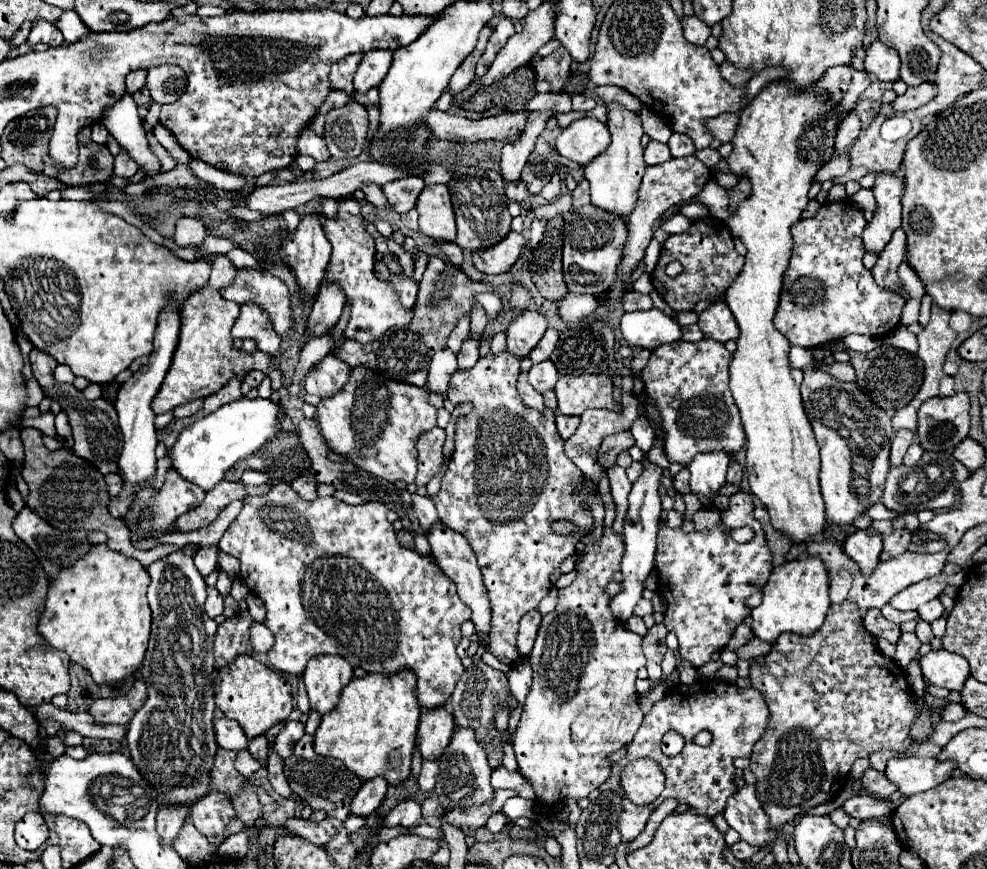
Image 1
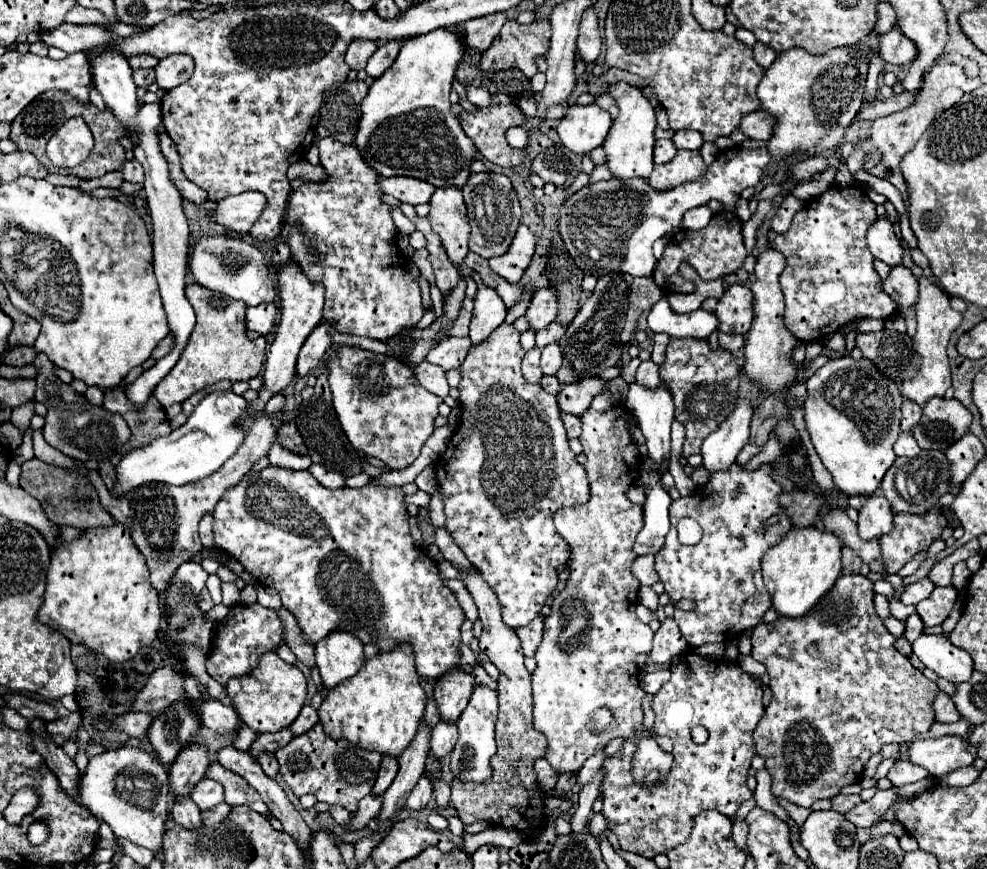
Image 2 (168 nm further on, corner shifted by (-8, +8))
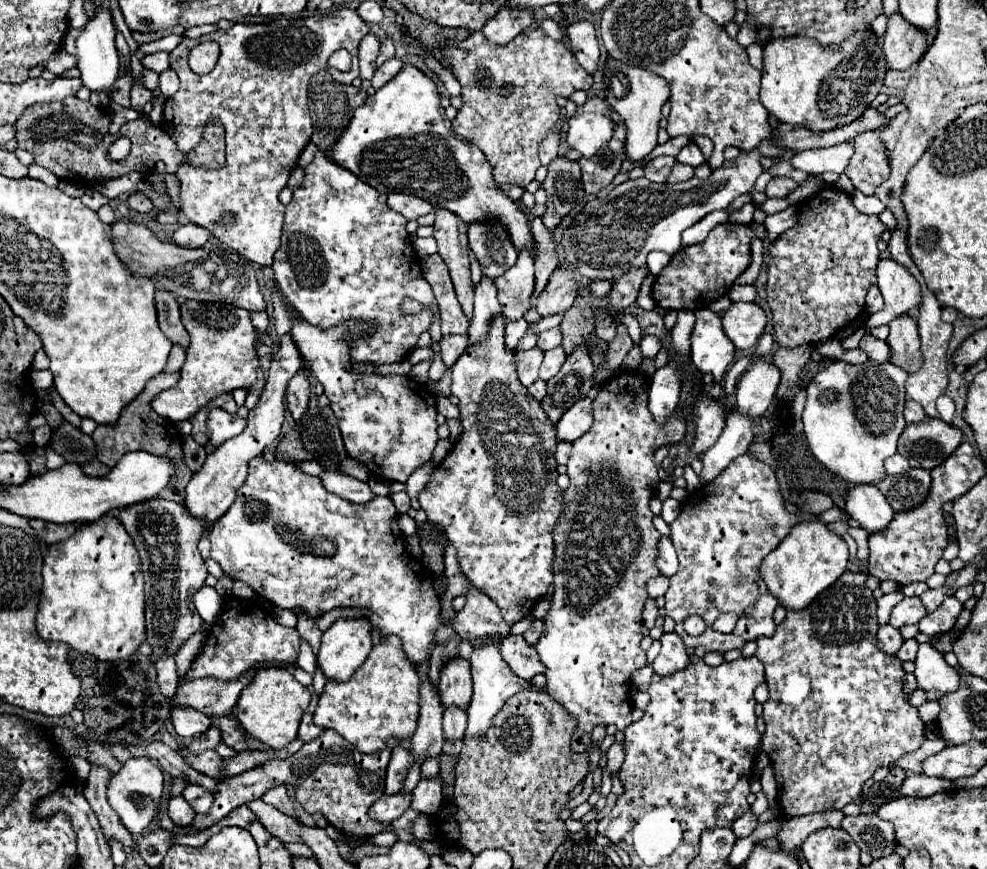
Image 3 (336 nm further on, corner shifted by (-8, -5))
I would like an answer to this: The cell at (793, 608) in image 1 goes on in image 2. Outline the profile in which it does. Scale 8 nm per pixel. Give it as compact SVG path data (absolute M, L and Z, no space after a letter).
M810 526L800 530L792 528L780 544L772 546L764 554L762 560L764 584L772 596L772 608L778 612L778 616L802 618L818 604L822 596L826 596L834 588L842 572L840 550L842 544L836 536Z

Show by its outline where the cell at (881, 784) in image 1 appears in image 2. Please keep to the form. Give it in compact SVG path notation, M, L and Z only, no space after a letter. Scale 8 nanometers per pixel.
M896 760L896 764L888 772L888 780L894 786L906 786L906 784L918 782L926 776L928 776L928 772L924 772L924 768L912 764L912 762L904 762L904 760Z

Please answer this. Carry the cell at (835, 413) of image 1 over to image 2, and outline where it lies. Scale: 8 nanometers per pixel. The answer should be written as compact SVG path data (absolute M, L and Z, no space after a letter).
M850 356L830 360L826 366L818 368L808 378L806 386L806 428L836 488L846 496L874 494L886 470L896 460L892 446L900 436L902 418L898 386L882 376L870 360L852 360Z

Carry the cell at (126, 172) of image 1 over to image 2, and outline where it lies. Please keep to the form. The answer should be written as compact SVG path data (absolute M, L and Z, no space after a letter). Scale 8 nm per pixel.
M126 160L122 166L122 174L124 174L124 180L128 180L128 182L142 182L144 180L144 172L140 168L140 162L136 162L136 160Z

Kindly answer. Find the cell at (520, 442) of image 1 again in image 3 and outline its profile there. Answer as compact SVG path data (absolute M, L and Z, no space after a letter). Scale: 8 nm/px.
M496 315L490 321L490 329L488 329L488 337L482 343L474 343L468 345L466 351L462 353L462 357L452 365L452 393L460 399L460 419L464 425L462 435L458 437L458 441L454 443L454 449L444 457L444 461L432 471L430 481L426 483L426 487L418 493L418 501L420 507L426 511L428 519L436 525L442 525L446 529L448 541L456 547L458 551L458 563L464 571L464 575L480 589L484 591L502 611L504 621L508 621L510 625L514 625L516 621L524 619L526 615L530 615L530 609L534 607L534 603L538 599L542 599L548 591L548 587L552 585L552 557L554 557L554 541L552 541L552 527L558 521L560 513L562 513L562 489L556 485L556 461L552 461L552 449L556 449L556 431L554 425L548 421L548 417L544 415L544 411L540 409L540 403L536 399L528 399L526 387L520 385L518 377L516 377L516 367L512 365L512 351L506 351L504 345L504 317Z

